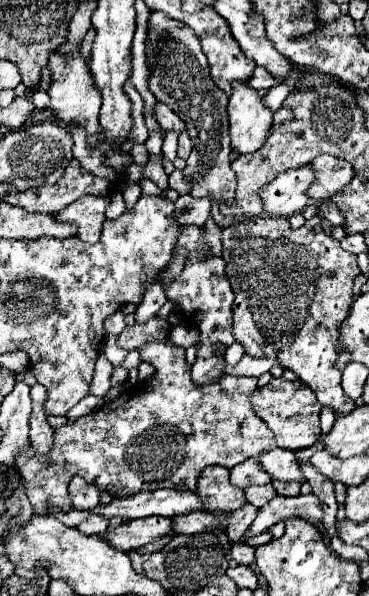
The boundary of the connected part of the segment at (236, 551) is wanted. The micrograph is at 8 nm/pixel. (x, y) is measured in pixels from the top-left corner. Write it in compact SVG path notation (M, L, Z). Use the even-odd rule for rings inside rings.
M233 543L231 545L231 557L239 563L239 565L251 565L253 563L253 553L255 549L249 547L247 543Z

